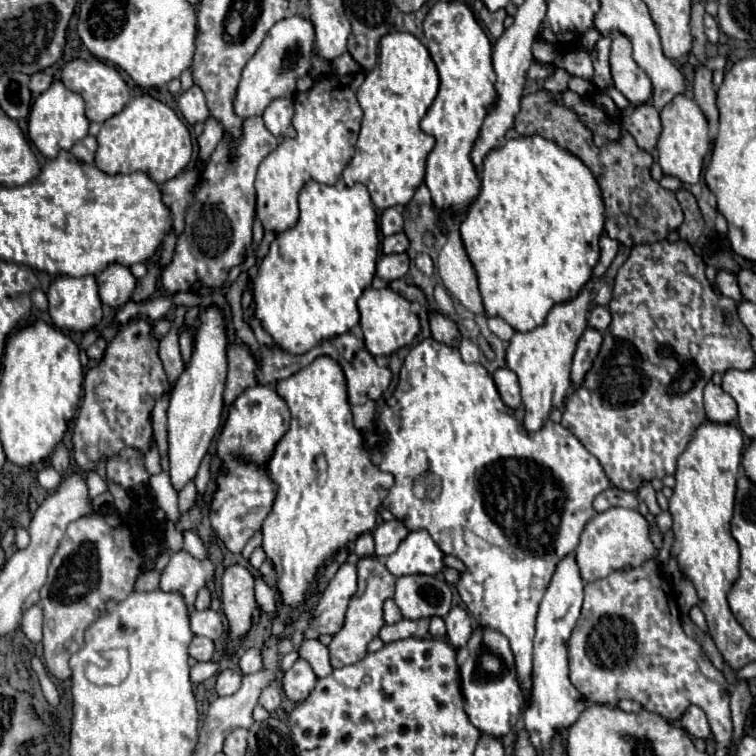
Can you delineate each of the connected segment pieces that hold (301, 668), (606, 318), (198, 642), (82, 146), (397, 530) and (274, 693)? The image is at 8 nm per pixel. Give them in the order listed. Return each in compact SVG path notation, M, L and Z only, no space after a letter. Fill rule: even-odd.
M298 659L290 671L282 677L282 689L294 703L302 703L316 685L316 675L304 659Z
M594 305L592 311L590 311L590 317L588 317L588 325L598 329L598 331L606 331L606 327L610 325L610 313L606 307L600 307L600 305Z
M194 637L190 643L188 653L196 659L196 661L210 661L212 653L214 653L214 643L208 637Z
M86 135L82 141L78 141L72 149L70 149L70 153L76 157L76 159L80 159L80 161L84 161L84 163L94 163L94 153L96 153L96 137L92 137L92 135Z
M392 519L392 521L380 523L372 533L374 533L374 541L376 541L376 557L384 559L396 551L396 547L408 535L408 529L406 529L406 525L402 525L402 521Z
M270 685L270 687L266 687L266 689L262 691L262 695L260 695L260 705L262 705L266 711L272 713L280 703L282 703L282 695L280 695L280 689L278 689L278 687Z

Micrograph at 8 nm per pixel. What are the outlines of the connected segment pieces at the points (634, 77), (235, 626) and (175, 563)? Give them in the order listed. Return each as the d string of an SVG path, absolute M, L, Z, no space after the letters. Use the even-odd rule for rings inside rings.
M618 33L612 37L610 51L610 73L614 87L632 103L642 105L652 95L652 83L644 69L632 59L632 43L626 35Z
M230 565L222 577L222 611L228 617L234 637L252 629L252 615L258 609L254 599L254 577L242 565Z
M176 551L170 557L170 563L162 571L160 589L164 591L180 591L186 603L192 607L196 593L204 587L214 575L212 559L194 559L188 551Z

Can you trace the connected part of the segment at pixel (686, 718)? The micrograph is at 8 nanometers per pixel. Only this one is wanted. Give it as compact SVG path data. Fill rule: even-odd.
M690 705L690 707L684 711L680 723L682 723L682 727L684 727L692 737L702 737L702 739L706 739L706 737L710 735L708 719L706 719L706 715L702 713L702 709L698 709L696 705Z

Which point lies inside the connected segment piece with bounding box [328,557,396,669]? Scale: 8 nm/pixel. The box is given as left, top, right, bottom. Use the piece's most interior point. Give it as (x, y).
(363, 620)

